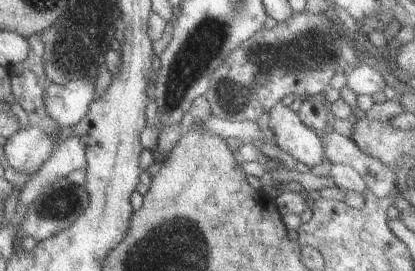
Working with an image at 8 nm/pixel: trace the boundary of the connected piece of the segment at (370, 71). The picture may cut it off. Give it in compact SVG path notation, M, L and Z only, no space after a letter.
M361 64L353 67L345 74L345 86L349 88L349 97L352 98L355 95L371 94L382 91L386 86L383 76L381 76L380 70L369 64Z

